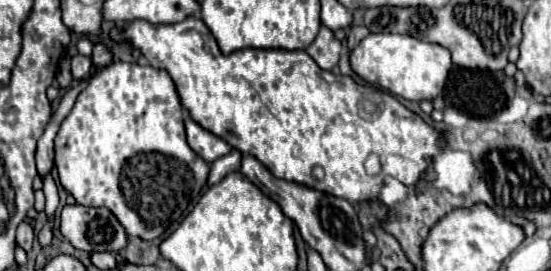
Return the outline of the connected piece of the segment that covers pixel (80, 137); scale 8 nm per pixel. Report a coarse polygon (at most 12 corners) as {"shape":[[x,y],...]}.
{"shape":[[96,70],[56,134],[62,186],[158,238],[210,164],[166,70]]}

